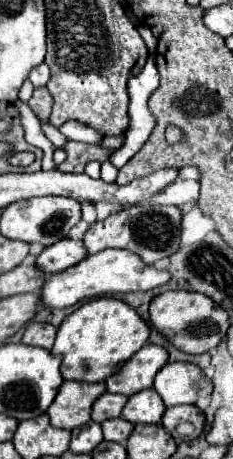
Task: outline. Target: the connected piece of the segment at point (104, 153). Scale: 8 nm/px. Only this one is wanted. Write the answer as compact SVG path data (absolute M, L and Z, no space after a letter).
M66 141L64 151L66 161L58 169L66 173L82 173L88 161L104 161L104 157L108 157L108 149L104 149L102 145L88 145L78 141Z

